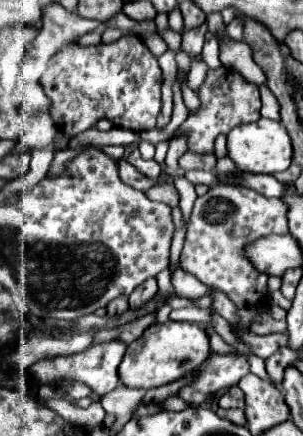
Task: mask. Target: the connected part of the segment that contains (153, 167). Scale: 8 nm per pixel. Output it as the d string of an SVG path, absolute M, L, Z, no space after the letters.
M137 149L129 155L129 159L127 159L127 161L129 161L129 163L131 163L139 173L143 173L145 177L159 179L159 175L161 175L161 165L159 165L157 161L143 161Z

